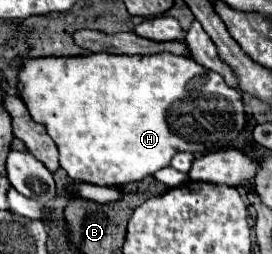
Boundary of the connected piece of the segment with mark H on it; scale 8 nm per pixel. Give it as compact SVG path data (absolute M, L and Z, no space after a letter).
M86 53L86 55L76 55L76 57L42 57L42 59L32 59L24 61L18 73L18 93L22 101L26 103L32 119L40 125L46 127L48 135L54 139L60 151L60 167L68 173L70 179L74 181L88 181L96 185L124 185L130 181L140 181L146 175L154 175L158 169L168 167L170 159L178 151L188 151L192 155L204 155L208 151L218 151L218 137L228 137L230 133L240 133L246 127L246 115L244 115L244 105L240 99L240 93L230 89L222 77L214 75L214 71L204 69L196 61L192 61L186 55L174 55L174 53L158 53L158 55L108 55L108 53Z

